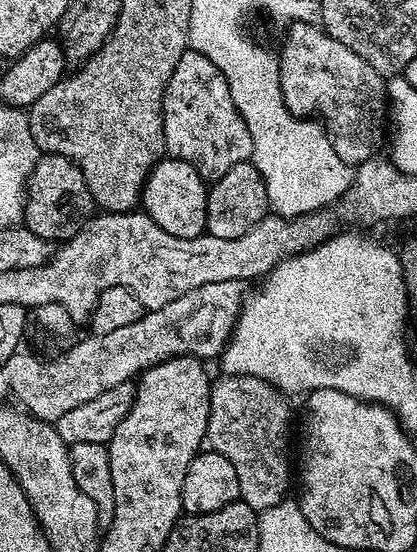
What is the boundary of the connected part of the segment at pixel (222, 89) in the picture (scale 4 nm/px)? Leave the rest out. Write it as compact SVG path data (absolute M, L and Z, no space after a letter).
M186 49L179 63L175 63L175 71L161 100L161 110L166 154L191 163L206 183L223 179L235 163L252 158L251 133L231 99L231 87L227 87L227 79L207 55Z

